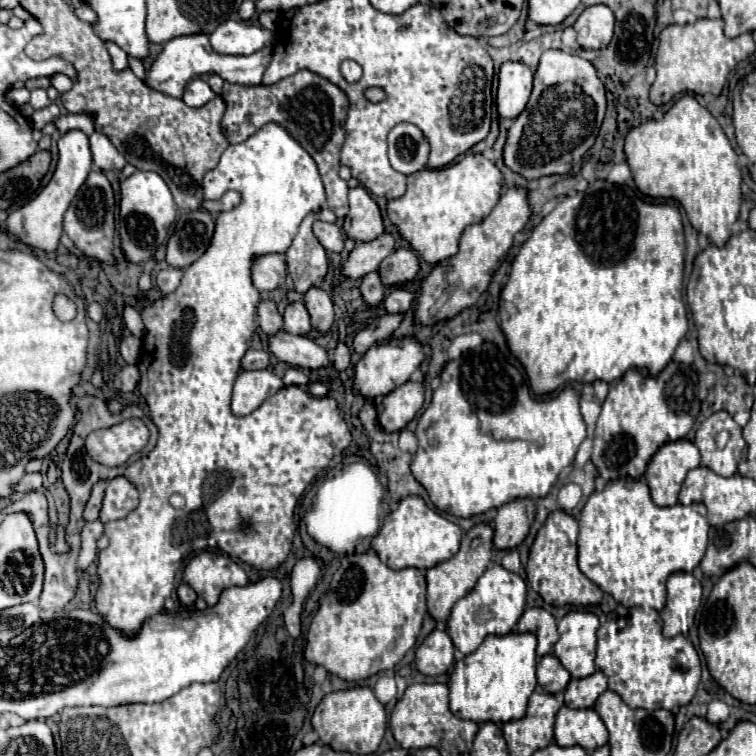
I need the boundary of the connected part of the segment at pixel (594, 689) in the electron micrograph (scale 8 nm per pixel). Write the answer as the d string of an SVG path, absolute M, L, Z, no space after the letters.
M596 671L584 679L572 679L564 691L564 703L572 709L590 709L604 691L606 675L602 671Z

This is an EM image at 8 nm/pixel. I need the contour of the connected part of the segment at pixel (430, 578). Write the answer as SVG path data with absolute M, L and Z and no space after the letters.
M480 523L480 525L472 527L468 533L464 533L460 551L452 559L426 571L428 613L432 615L432 619L436 623L444 623L450 617L454 603L458 599L462 599L464 595L468 595L468 591L472 591L472 587L476 585L476 579L480 579L480 575L488 569L488 563L492 557L492 537L494 537L494 531L490 525Z

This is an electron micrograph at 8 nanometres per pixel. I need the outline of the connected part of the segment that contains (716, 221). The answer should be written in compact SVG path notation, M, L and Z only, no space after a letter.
M684 95L682 99L678 99L670 107L670 111L664 115L662 121L646 121L646 123L634 127L626 135L624 151L626 151L626 161L632 171L634 183L640 193L644 193L652 199L678 201L684 207L692 227L698 233L706 235L712 245L724 247L724 243L732 235L732 225L738 219L740 203L742 203L742 195L740 195L742 179L740 179L740 169L736 165L738 157L736 157L730 141L726 139L720 123L692 95Z

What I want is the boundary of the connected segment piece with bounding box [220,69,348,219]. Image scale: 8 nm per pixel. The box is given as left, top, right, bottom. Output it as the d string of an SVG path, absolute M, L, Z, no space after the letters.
M302 69L270 87L266 85L234 85L224 83L220 97L226 103L226 113L222 117L222 131L230 143L242 143L252 137L266 123L282 125L316 161L322 175L322 183L328 197L328 207L338 219L348 213L348 185L338 177L340 169L340 147L344 143L344 123L348 113L348 97L328 79Z

